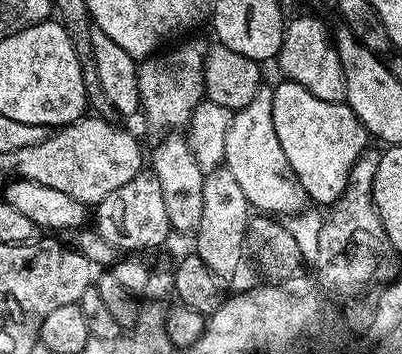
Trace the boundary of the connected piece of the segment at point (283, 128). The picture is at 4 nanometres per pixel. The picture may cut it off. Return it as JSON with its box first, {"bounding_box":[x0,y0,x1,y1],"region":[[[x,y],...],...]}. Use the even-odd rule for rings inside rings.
{"bounding_box":[272,81,367,205],"region":[[[282,81],[279,87],[273,88],[273,93],[272,125],[276,125],[276,137],[280,137],[284,157],[288,157],[288,165],[292,165],[292,173],[296,173],[300,185],[305,189],[307,200],[314,202],[315,199],[321,205],[335,203],[340,193],[344,193],[344,185],[348,185],[348,173],[352,173],[352,165],[356,165],[360,153],[367,150],[366,127],[346,102],[320,101],[320,97],[312,97],[304,85]]]}

